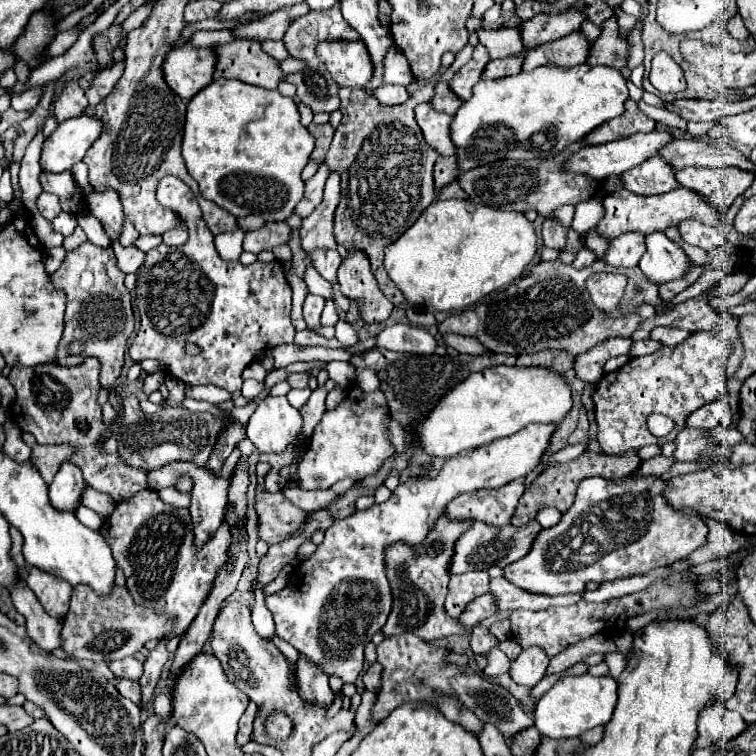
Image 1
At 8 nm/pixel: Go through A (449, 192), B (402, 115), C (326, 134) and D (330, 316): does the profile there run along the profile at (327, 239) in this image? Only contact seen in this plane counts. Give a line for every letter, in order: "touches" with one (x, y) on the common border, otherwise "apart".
A: apart
B: touches (335, 207)
C: apart
D: apart

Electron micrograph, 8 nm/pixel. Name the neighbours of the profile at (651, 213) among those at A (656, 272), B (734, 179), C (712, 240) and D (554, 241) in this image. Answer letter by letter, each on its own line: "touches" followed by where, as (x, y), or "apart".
A: touches (653, 232)
B: touches (700, 197)
C: touches (699, 222)
D: apart

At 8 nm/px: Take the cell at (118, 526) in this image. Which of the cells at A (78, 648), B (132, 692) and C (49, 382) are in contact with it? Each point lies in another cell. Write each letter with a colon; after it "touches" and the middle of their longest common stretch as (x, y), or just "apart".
A: touches (152, 610)
B: touches (140, 692)
C: touches (132, 495)

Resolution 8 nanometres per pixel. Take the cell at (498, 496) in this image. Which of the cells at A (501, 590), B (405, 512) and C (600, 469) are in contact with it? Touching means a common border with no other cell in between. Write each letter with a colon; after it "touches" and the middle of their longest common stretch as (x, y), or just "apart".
A: apart
B: touches (481, 489)
C: touches (516, 505)

